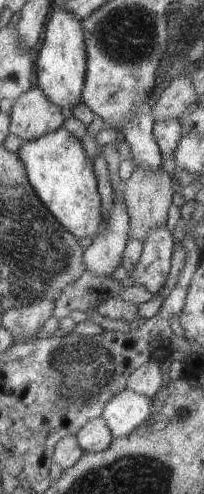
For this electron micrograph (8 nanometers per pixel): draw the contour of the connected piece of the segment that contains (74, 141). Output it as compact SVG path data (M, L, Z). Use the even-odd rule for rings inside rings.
M58 127L22 144L16 154L39 201L73 237L89 237L92 240L102 221L101 198L97 192L97 179L93 175L93 164L85 155L79 139L64 127Z

